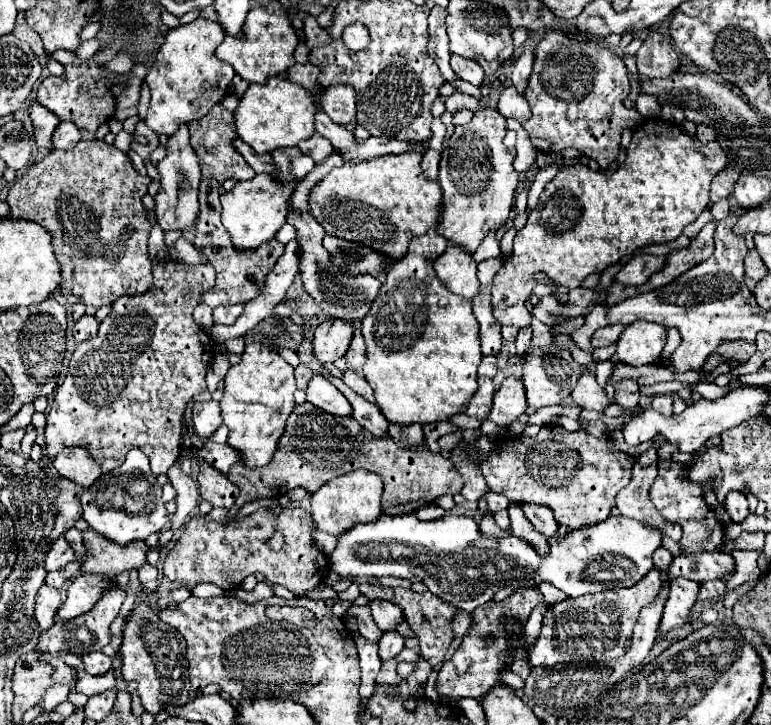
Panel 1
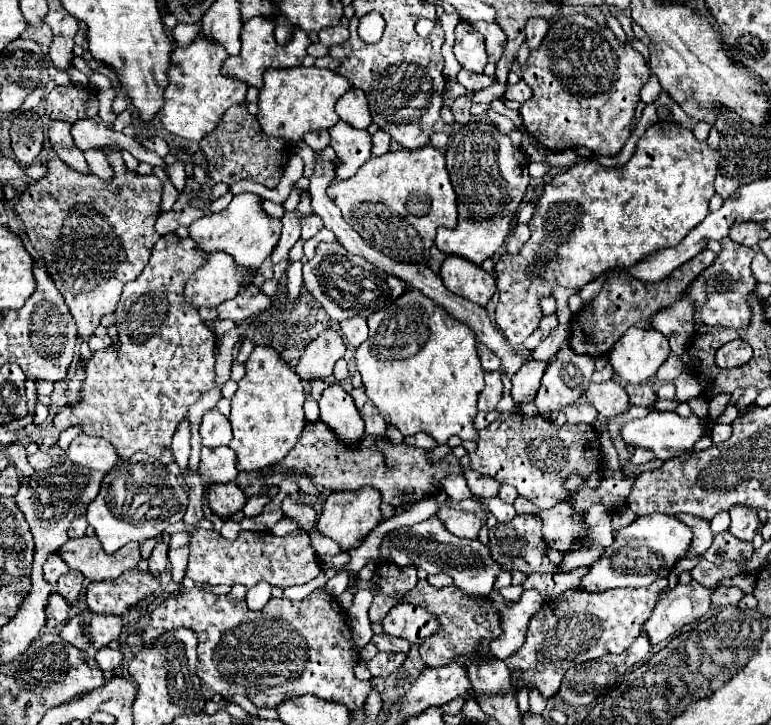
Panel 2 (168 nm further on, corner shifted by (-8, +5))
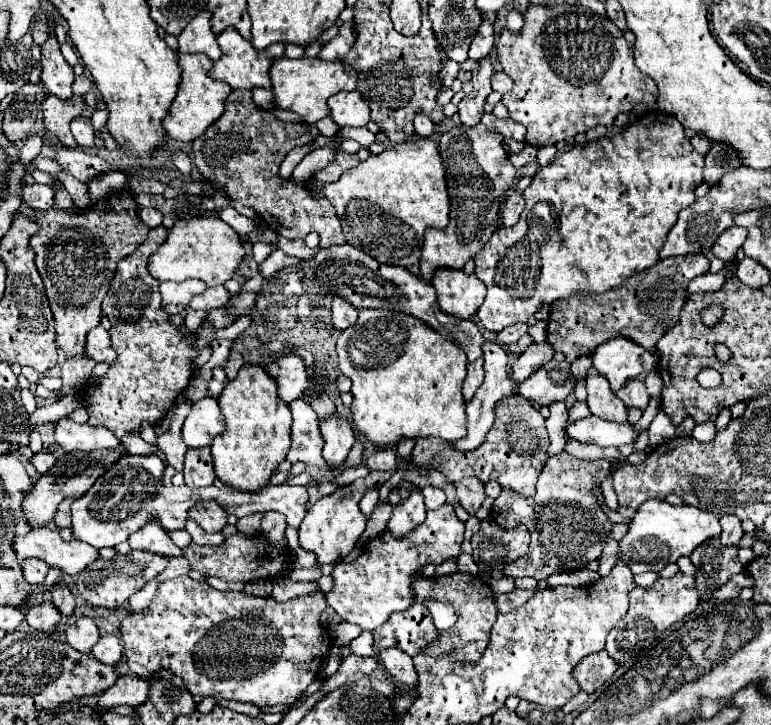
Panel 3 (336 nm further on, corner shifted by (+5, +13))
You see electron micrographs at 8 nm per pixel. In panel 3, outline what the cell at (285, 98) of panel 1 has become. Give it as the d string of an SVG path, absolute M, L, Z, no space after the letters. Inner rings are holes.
M279 58L271 70L271 92L273 92L273 106L281 110L291 110L299 114L307 124L315 124L317 120L329 116L327 98L341 90L355 90L355 70L347 64L339 62L323 62L319 58Z

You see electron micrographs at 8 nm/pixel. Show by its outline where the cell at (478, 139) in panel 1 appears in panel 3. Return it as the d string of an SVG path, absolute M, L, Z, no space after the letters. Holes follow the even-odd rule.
M455 124L439 138L439 154L447 172L447 190L451 198L449 224L443 230L429 228L425 232L421 254L421 278L431 280L435 268L463 268L499 228L501 196L515 184L517 170L509 162L503 148L503 136L487 130L483 124Z

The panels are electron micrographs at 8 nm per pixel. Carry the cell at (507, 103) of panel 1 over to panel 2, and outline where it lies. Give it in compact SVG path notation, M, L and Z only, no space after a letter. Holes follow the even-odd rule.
M520 80L518 84L508 84L506 92L504 92L506 100L516 100L516 102L526 102L532 98L532 90L524 84L524 80Z

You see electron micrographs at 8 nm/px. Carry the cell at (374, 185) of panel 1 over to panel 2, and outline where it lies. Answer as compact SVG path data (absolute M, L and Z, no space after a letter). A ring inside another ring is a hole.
M424 146L420 150L398 150L370 158L352 178L330 184L328 198L332 198L332 202L342 210L344 220L364 238L364 242L368 242L370 248L406 264L428 264L436 228L456 228L458 218L456 194L452 190L444 154L432 146Z

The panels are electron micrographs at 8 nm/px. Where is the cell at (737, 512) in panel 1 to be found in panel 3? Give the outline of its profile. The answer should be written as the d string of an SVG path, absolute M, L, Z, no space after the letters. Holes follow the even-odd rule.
M721 516L719 518L721 522L721 536L719 540L723 542L723 546L729 546L729 544L737 544L739 538L743 536L743 530L741 530L741 520L737 516Z

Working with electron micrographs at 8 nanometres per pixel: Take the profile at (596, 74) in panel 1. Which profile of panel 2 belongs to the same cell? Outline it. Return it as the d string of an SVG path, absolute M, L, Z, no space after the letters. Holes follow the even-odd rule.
M568 14L552 22L542 44L530 52L528 60L522 64L522 80L532 88L534 96L524 102L518 112L528 134L532 134L546 150L560 152L586 146L602 156L614 156L630 138L634 110L642 86L650 80L650 68L646 66L644 56L620 42L608 26L600 26L594 18L584 14Z

